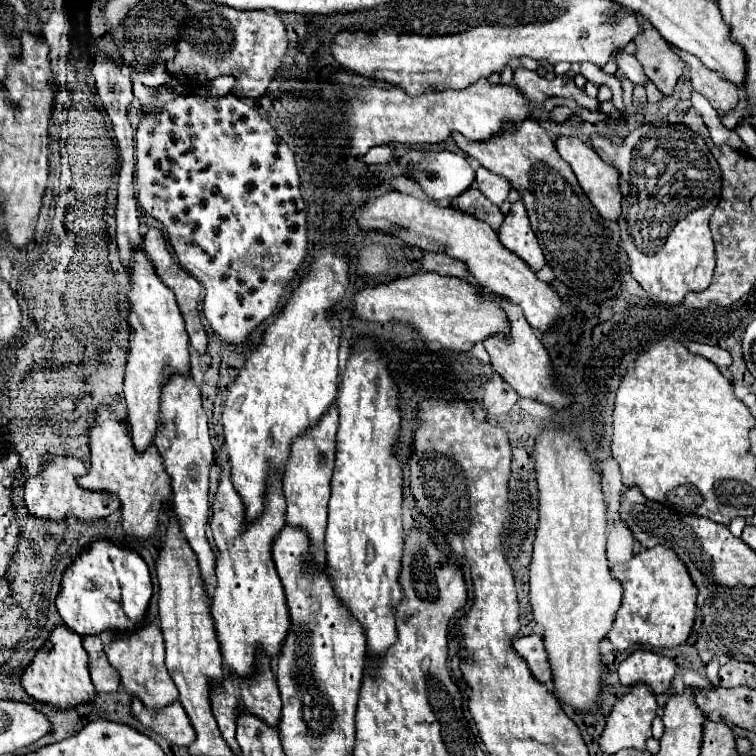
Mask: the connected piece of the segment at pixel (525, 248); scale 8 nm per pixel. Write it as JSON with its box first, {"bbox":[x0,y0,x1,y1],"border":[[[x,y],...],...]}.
{"bbox":[498,201,546,271],"border":[[[516,201],[512,205],[510,213],[506,215],[506,219],[498,231],[498,239],[504,243],[506,249],[516,253],[520,259],[524,259],[534,271],[544,267],[546,261],[544,261],[542,249],[538,245],[538,239],[530,227],[528,213],[526,213],[522,201]]]}

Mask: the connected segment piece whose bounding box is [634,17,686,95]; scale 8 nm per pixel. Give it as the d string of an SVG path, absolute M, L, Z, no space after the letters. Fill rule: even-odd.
M642 17L644 31L634 39L636 59L642 63L648 79L664 93L672 95L678 79L684 75L686 63L672 51L662 35Z

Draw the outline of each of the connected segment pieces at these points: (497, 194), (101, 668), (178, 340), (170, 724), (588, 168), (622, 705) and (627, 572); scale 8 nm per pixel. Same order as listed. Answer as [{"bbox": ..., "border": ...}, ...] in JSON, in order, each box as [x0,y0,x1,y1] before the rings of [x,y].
[{"bbox":[474,167,512,205],"border":[[[480,167],[476,171],[476,181],[474,181],[474,187],[480,189],[494,205],[502,205],[504,199],[508,197],[512,185],[508,183],[508,179],[504,179],[502,175],[496,175],[496,173],[490,173],[488,169]]]},{"bbox":[84,635,120,693],"border":[[[86,635],[84,637],[84,649],[90,657],[90,675],[92,675],[92,683],[94,683],[96,691],[114,693],[120,685],[120,675],[108,663],[100,637],[98,635]]]},{"bbox":[124,249,190,451],"border":[[[134,249],[130,259],[130,313],[128,313],[128,363],[124,373],[124,395],[128,405],[128,423],[136,451],[146,451],[150,441],[154,441],[158,429],[158,409],[160,409],[160,389],[164,383],[180,373],[190,373],[188,357],[188,335],[184,329],[184,319],[176,303],[176,295],[160,281],[152,261],[144,249]]]},{"bbox":[132,697,194,747],"border":[[[134,697],[132,713],[144,727],[154,729],[158,735],[162,735],[170,743],[188,747],[194,741],[194,729],[180,701],[174,701],[160,711],[152,711],[152,709],[146,709],[138,697]]]},{"bbox":[556,137,622,221],"border":[[[558,137],[556,149],[558,149],[560,157],[564,157],[566,163],[572,167],[580,187],[584,189],[584,193],[588,195],[592,205],[598,209],[598,213],[608,221],[618,221],[620,203],[622,203],[622,195],[620,195],[620,187],[618,187],[618,171],[612,165],[604,163],[588,143],[580,141],[576,137]]]},{"bbox":[600,685,656,755],"border":[[[634,685],[630,687],[630,693],[624,695],[610,711],[608,719],[606,719],[606,727],[602,731],[600,737],[600,751],[606,755],[614,755],[620,749],[638,749],[644,751],[646,749],[646,739],[652,737],[652,719],[656,717],[656,699],[654,693],[648,691],[646,685]]]},{"bbox":[608,545,696,651],"border":[[[664,545],[646,549],[628,563],[616,565],[612,575],[624,587],[622,605],[608,633],[608,639],[618,651],[628,651],[634,645],[672,649],[686,643],[696,619],[696,585],[682,559],[672,549]]]}]

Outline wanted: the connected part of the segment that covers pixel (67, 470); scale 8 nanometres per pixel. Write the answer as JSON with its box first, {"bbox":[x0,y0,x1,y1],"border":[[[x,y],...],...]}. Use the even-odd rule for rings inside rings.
{"bbox":[24,457,120,519],"border":[[[54,457],[44,463],[36,477],[26,479],[24,483],[24,501],[30,513],[46,519],[66,519],[70,515],[78,519],[102,519],[112,515],[120,507],[120,499],[112,499],[112,495],[84,491],[76,479],[86,475],[86,465],[76,457]]]}

